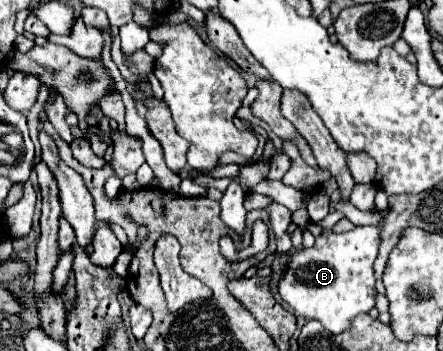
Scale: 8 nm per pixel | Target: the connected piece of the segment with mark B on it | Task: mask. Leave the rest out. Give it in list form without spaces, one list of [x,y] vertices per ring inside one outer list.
[[[357,226],[345,234],[319,236],[315,246],[303,248],[279,280],[279,294],[289,308],[305,320],[319,320],[331,334],[341,334],[359,314],[375,308],[373,260],[379,250],[379,228]]]

